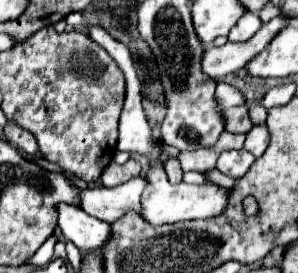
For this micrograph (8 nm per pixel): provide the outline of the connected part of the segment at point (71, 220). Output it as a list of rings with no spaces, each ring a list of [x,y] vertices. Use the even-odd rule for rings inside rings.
[[[57,204],[59,226],[63,230],[63,238],[71,240],[81,252],[99,250],[105,246],[105,238],[109,238],[109,224],[85,214],[79,206],[73,204]]]

